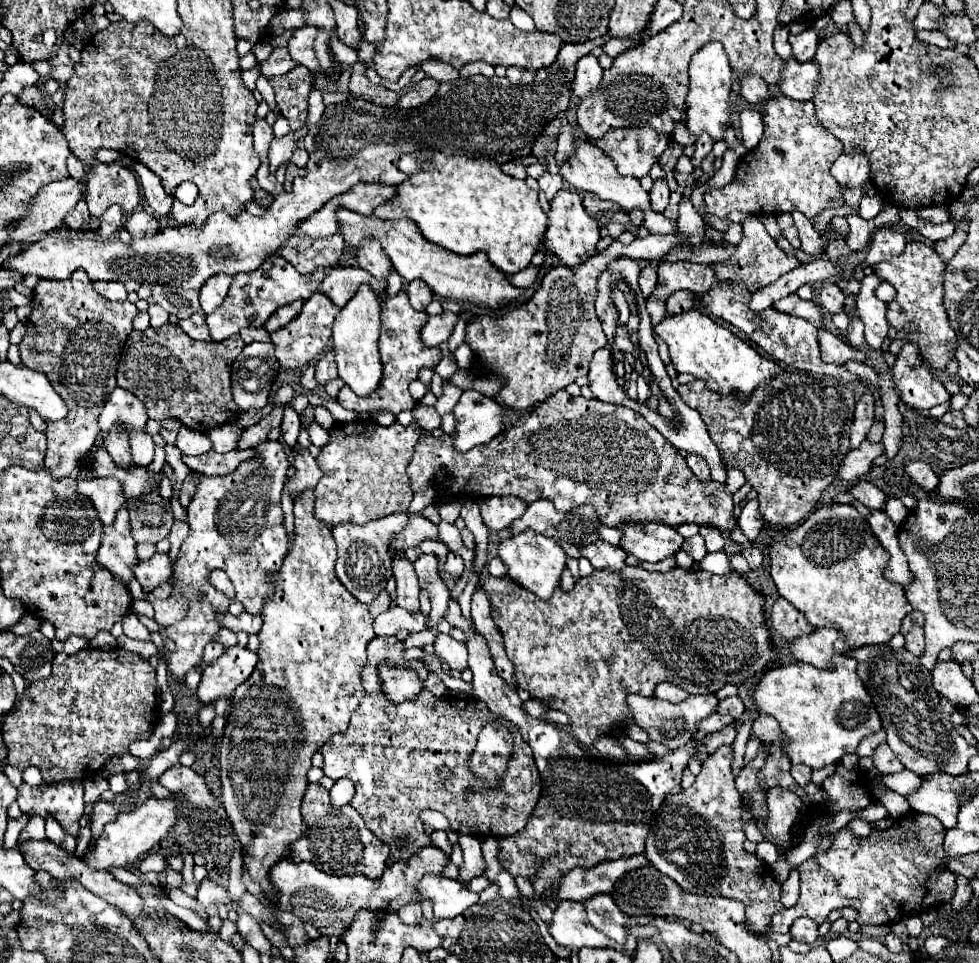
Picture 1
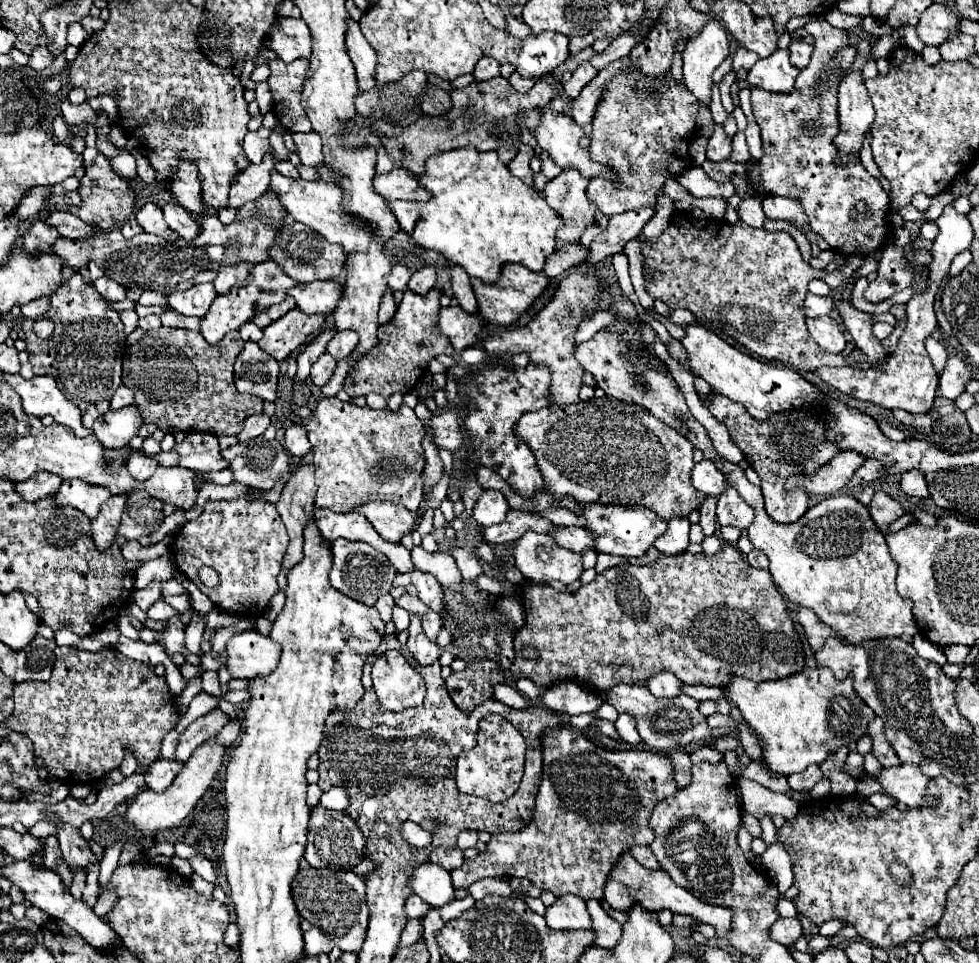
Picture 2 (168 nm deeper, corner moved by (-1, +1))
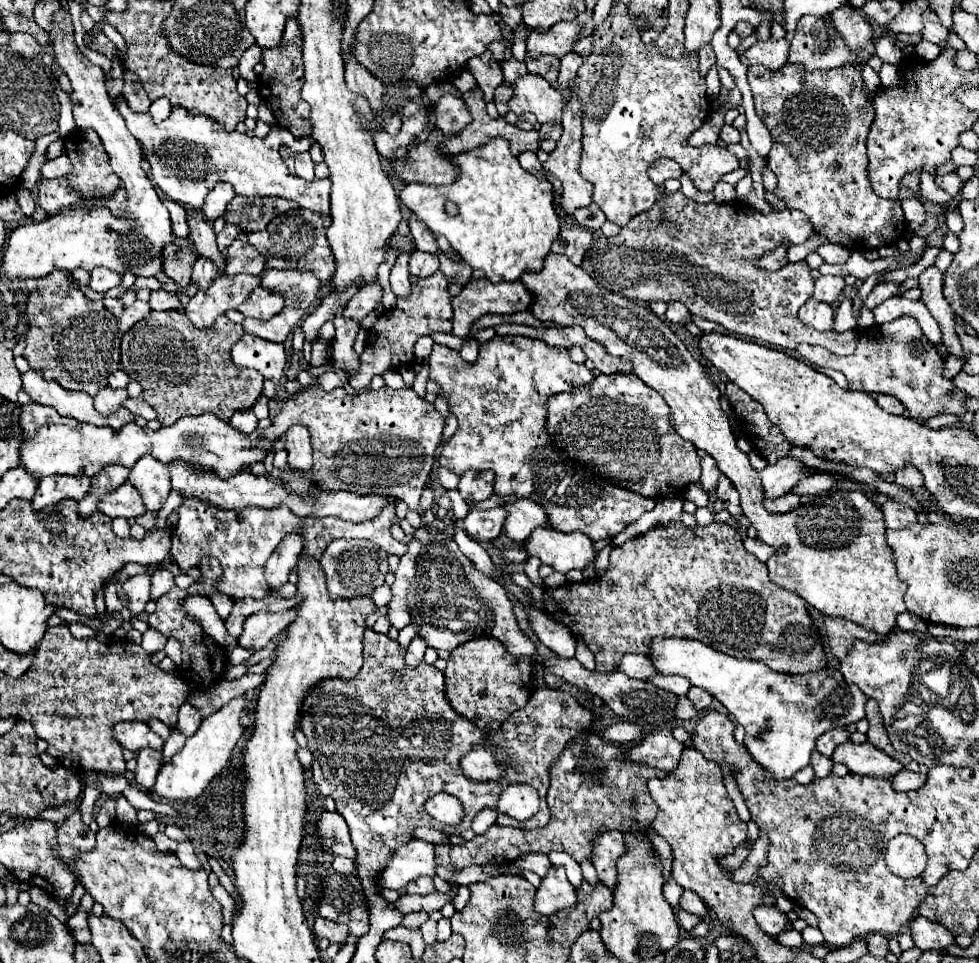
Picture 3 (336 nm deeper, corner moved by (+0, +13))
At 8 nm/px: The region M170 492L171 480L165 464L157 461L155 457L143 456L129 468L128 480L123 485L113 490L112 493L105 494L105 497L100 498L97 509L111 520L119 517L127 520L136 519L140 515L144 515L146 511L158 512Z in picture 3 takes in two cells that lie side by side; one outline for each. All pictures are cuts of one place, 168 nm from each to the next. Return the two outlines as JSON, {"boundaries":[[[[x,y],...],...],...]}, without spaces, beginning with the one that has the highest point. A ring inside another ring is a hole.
{"boundaries":[[[[143,456],[129,468],[128,480],[140,492],[148,512],[158,512],[171,492],[171,480],[164,463],[155,457]]],[[[127,480],[118,489],[100,498],[97,509],[111,520],[119,517],[127,520],[136,519],[147,511],[140,492],[137,492],[136,486]]]]}

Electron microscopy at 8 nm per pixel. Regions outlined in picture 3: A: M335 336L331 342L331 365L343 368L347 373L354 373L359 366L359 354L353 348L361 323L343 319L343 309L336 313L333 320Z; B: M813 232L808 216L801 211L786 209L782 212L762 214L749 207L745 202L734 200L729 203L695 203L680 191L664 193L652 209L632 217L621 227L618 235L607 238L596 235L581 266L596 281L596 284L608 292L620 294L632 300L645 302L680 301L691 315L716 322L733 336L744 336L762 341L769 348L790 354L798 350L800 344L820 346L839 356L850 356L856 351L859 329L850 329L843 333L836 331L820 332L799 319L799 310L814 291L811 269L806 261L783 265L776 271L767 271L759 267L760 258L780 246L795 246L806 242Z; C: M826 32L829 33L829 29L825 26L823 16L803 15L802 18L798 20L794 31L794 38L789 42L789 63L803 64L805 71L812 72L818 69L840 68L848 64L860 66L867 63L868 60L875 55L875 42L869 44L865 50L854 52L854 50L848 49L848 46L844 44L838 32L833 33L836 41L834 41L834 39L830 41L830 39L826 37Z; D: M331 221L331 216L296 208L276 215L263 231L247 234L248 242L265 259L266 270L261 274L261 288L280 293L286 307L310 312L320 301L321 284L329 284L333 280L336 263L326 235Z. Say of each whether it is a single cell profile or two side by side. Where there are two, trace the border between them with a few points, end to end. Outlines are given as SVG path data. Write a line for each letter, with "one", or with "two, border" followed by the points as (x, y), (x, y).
A: one
B: one
C: one
D: two, border (266, 269), (269, 267), (310, 271), (321, 283)

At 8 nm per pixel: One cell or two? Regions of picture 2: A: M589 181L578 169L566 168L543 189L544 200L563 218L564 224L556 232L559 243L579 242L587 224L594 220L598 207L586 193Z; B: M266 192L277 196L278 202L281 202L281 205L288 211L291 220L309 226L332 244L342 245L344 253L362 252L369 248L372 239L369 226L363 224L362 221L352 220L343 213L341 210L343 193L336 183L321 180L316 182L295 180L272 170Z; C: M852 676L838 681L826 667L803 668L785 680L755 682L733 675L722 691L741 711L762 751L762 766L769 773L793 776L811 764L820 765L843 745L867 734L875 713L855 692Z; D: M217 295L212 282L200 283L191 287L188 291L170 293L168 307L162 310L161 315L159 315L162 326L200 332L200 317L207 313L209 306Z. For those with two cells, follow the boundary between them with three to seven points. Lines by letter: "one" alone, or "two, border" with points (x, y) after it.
A: one
B: one
C: one
D: two, border (168, 307), (171, 306), (185, 315), (199, 318)

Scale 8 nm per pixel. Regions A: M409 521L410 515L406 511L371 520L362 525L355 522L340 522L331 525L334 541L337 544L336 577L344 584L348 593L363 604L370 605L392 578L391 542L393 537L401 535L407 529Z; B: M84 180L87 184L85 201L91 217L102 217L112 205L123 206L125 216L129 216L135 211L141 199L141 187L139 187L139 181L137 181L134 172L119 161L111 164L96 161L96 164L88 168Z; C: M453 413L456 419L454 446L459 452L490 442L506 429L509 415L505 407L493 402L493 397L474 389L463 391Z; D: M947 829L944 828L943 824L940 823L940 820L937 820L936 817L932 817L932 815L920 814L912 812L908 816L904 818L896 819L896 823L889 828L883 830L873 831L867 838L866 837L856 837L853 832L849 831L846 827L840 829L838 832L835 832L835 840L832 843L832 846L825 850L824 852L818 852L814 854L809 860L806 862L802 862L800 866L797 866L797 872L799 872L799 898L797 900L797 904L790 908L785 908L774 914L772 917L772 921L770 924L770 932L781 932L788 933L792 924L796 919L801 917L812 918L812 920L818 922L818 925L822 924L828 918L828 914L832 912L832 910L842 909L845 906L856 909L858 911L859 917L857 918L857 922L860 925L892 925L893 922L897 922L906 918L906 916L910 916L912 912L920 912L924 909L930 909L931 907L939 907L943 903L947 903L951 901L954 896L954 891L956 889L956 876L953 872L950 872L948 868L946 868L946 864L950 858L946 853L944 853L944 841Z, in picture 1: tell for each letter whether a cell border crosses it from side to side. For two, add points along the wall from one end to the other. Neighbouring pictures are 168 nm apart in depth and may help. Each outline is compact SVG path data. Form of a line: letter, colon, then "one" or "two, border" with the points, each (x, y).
A: one
B: one
C: one
D: one

